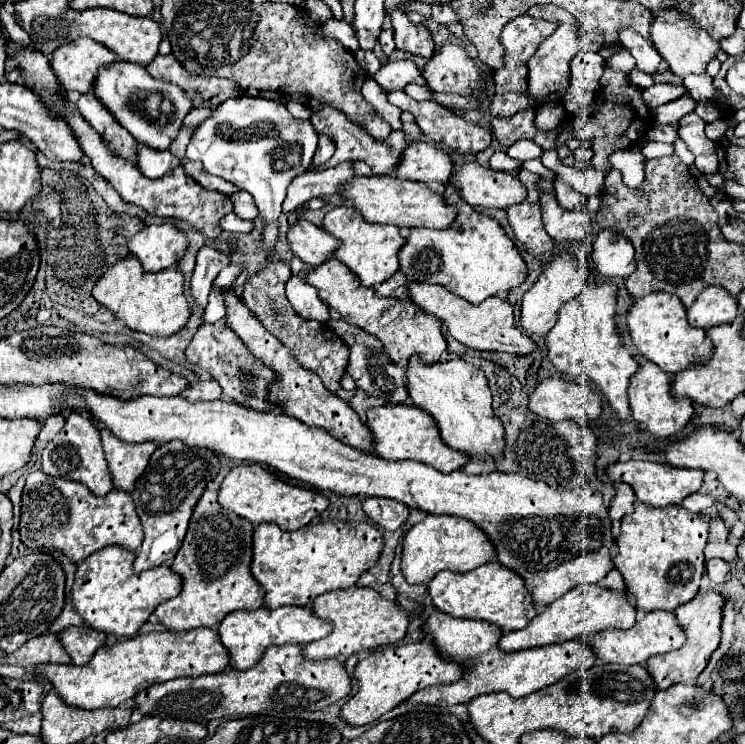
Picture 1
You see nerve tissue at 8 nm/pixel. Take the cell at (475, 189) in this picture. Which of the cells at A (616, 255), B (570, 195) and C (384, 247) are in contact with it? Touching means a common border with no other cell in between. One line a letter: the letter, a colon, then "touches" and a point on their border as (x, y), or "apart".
A: apart
B: apart
C: apart

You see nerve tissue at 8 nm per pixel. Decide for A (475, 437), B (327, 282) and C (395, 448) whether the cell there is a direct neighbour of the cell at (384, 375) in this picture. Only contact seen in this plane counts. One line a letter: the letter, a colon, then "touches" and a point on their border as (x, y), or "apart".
A: touches (405, 382)
B: touches (383, 347)
C: touches (395, 404)

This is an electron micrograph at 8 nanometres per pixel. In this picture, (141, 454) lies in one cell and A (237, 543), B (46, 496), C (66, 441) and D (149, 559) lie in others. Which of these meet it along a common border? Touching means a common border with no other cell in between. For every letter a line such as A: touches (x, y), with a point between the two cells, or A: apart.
A: apart
B: touches (122, 490)
C: touches (104, 453)
D: touches (144, 468)

